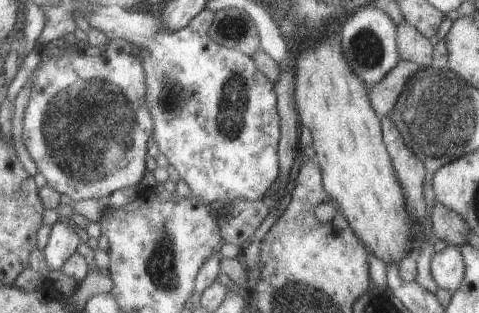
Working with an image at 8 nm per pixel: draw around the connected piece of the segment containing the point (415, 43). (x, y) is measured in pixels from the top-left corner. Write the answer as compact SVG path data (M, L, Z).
M400 23L396 27L396 41L398 42L398 55L401 60L414 62L424 68L431 66L435 44L424 37L410 23Z

